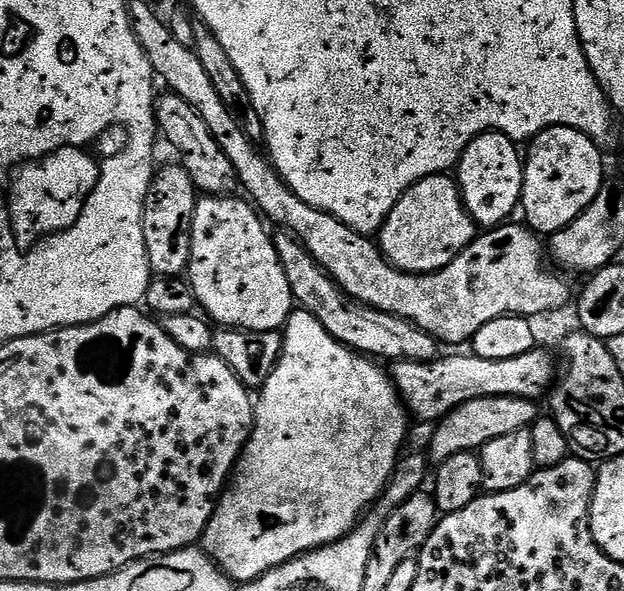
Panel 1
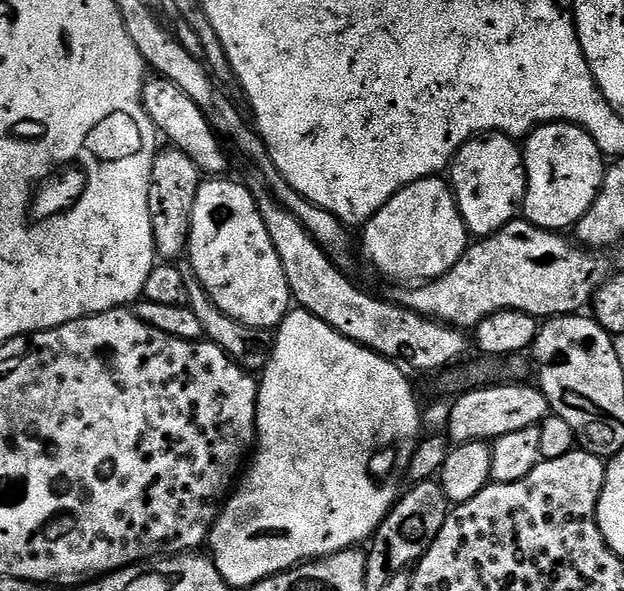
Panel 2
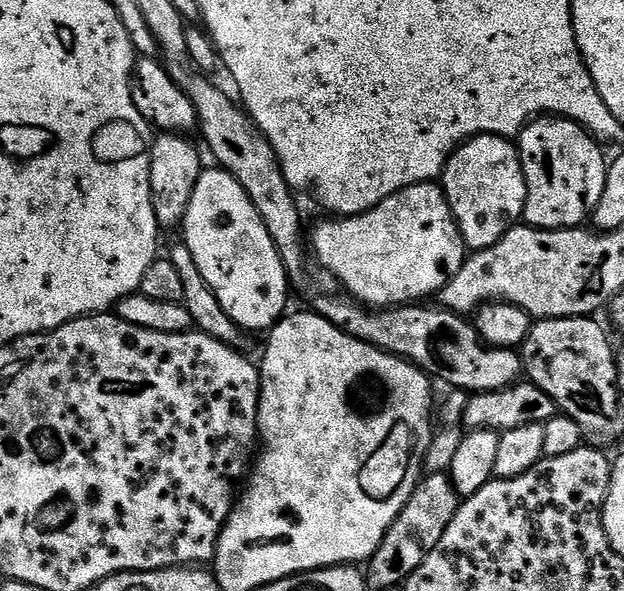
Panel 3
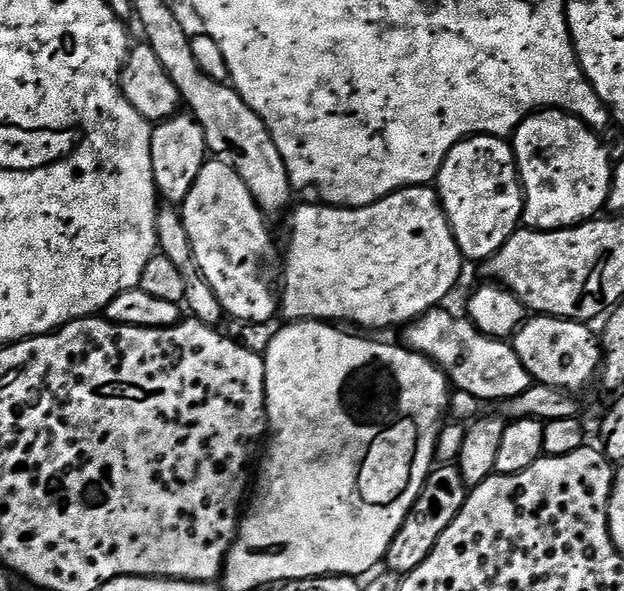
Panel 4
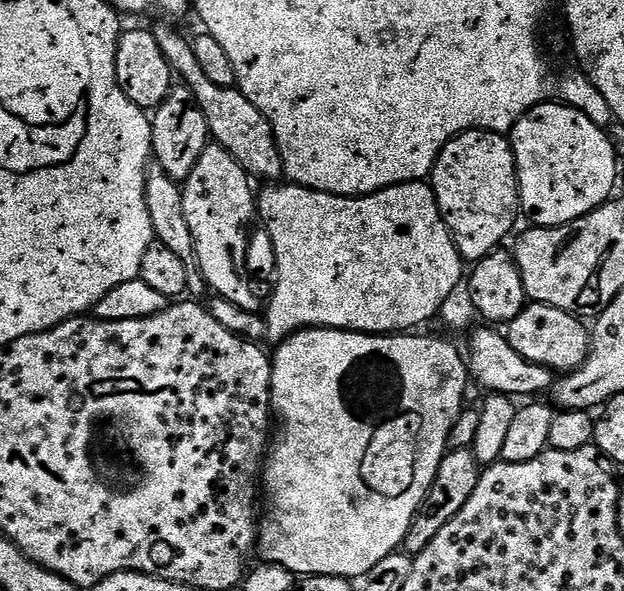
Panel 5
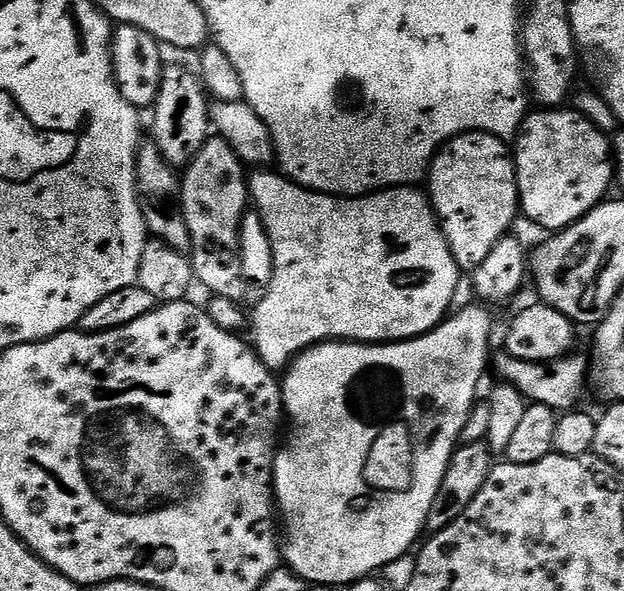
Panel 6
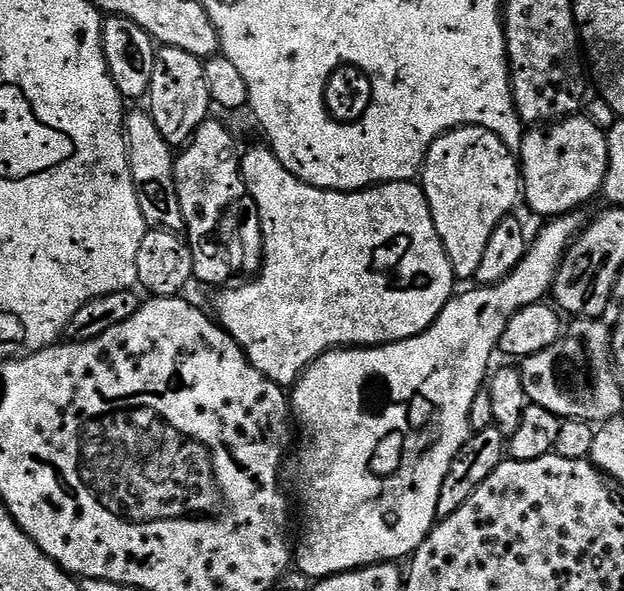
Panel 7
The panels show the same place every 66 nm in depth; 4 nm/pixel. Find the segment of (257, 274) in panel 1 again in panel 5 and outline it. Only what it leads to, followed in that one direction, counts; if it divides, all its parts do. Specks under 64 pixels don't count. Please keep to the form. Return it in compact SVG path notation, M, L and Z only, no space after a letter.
M212 142L212 143L209 143L208 149L204 151L204 153L202 154L202 158L198 158L198 166L194 166L194 174L190 174L190 178L188 179L188 181L186 181L186 183L183 185L183 188L182 188L182 191L184 194L184 209L186 210L186 222L188 225L190 225L190 234L194 234L194 242L196 243L196 257L198 258L198 262L200 263L200 272L202 273L202 275L204 275L204 281L208 283L209 289L211 289L213 293L216 291L217 294L220 295L222 299L229 300L229 302L232 303L234 307L241 308L241 310L244 312L252 312L260 304L260 300L258 297L256 297L256 292L254 289L252 289L252 284L250 281L248 281L248 276L247 276L247 272L248 272L248 227L250 227L252 224L252 216L254 220L254 217L257 215L257 212L258 212L258 204L257 204L257 201L254 199L254 192L252 196L252 188L250 185L248 185L248 183L250 183L250 177L248 173L242 170L242 166L238 166L238 162L234 162L234 158L230 158L230 154L226 154L226 150L224 148L221 148L219 144Z

